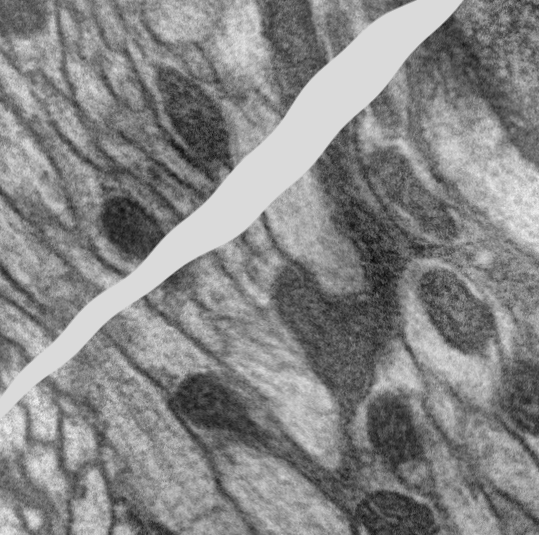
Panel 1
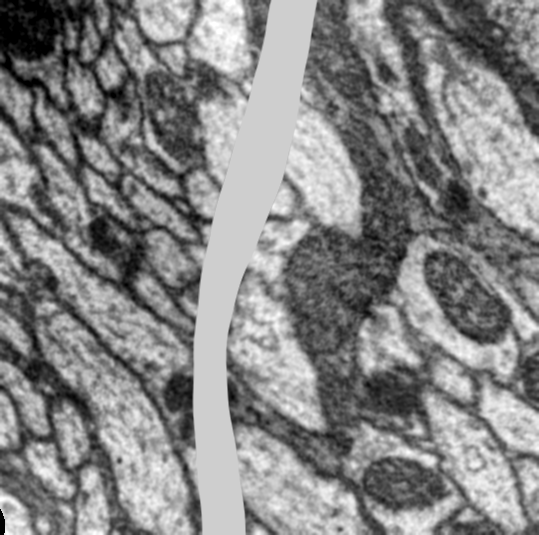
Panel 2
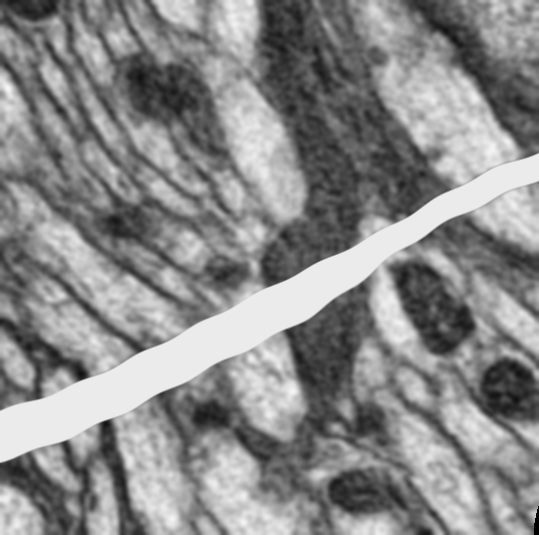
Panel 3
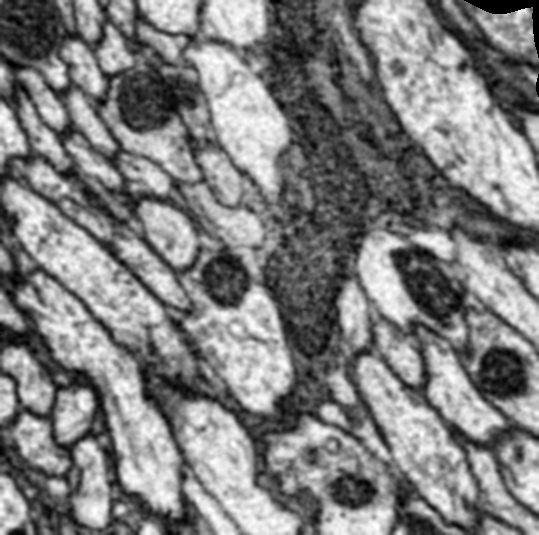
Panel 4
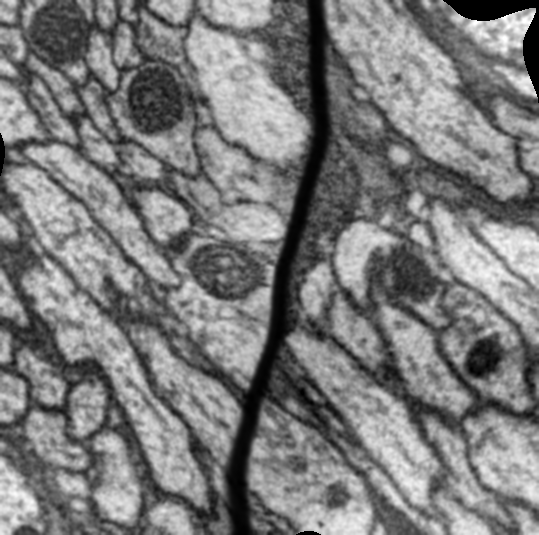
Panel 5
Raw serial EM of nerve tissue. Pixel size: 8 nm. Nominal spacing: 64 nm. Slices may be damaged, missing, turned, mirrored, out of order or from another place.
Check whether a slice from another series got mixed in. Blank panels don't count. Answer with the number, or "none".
none

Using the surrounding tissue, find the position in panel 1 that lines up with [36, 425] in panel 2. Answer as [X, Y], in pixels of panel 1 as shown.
[41, 428]

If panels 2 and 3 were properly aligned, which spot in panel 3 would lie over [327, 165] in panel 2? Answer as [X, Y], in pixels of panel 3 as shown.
[280, 168]

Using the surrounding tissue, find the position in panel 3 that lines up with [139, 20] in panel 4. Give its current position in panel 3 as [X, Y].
[141, 2]

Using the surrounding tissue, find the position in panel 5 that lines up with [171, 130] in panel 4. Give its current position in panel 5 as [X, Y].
[178, 128]

